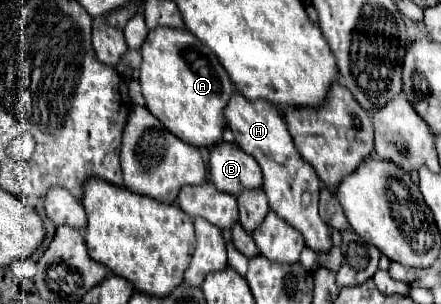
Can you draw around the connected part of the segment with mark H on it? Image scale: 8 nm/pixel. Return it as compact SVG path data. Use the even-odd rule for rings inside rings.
M236 92L230 98L230 104L226 106L226 122L232 130L236 144L248 152L262 168L264 174L264 192L268 196L270 210L278 212L280 218L290 222L302 236L310 250L324 254L332 248L330 238L330 226L320 218L318 214L318 176L310 164L306 164L296 146L294 140L286 128L286 122L278 110L266 100L250 102L240 92Z

